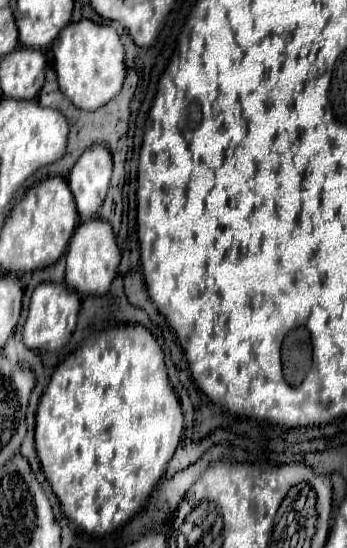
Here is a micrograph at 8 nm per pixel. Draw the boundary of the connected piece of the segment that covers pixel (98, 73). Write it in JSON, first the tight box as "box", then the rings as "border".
{"box":[51,19,125,111],"border":[[[91,19],[69,23],[61,29],[57,41],[53,41],[51,51],[55,57],[59,87],[75,107],[95,111],[119,93],[125,79],[125,65],[123,43],[113,27],[93,23]]]}

